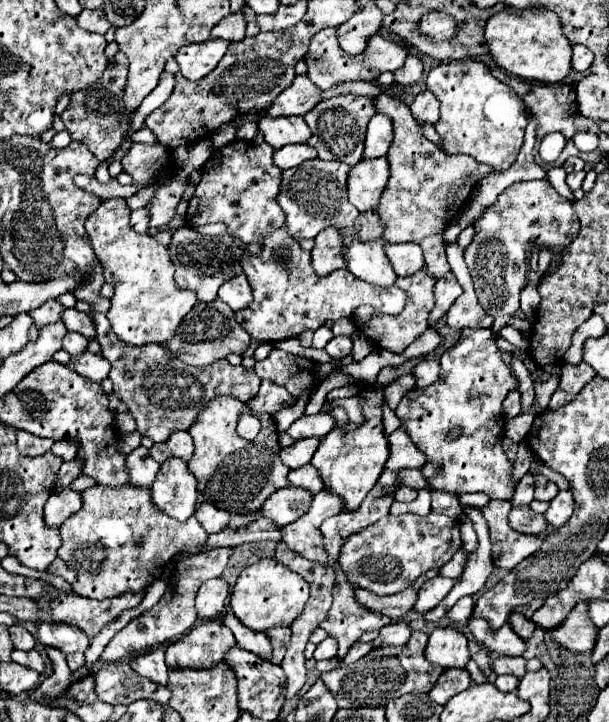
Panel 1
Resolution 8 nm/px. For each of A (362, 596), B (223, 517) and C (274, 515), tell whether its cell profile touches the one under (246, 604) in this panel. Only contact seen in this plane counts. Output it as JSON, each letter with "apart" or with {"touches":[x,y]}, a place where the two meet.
{"A":"apart","B":"apart","C":"apart"}

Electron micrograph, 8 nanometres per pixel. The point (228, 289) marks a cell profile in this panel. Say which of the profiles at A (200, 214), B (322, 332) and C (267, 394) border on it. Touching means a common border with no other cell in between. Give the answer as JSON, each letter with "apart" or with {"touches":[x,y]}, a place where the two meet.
{"A":"apart","B":"apart","C":"apart"}

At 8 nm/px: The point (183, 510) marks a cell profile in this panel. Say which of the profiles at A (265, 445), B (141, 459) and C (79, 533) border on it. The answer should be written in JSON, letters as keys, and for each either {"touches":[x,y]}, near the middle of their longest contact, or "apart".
{"A":{"touches":[194,477]},"B":{"touches":[155,476]},"C":{"touches":[165,512]}}

